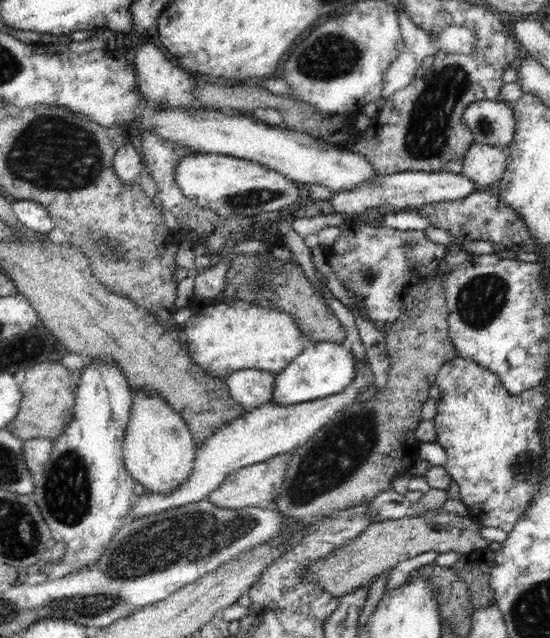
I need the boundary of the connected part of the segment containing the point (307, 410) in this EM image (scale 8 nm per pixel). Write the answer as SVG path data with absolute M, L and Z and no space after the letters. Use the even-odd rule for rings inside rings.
M355 359L355 379L343 391L329 397L314 399L310 402L293 405L263 404L248 410L239 417L220 425L214 434L196 449L195 461L191 473L168 494L148 491L143 495L133 494L130 499L129 517L145 517L153 513L197 503L207 499L208 495L231 473L248 465L265 461L274 455L291 453L293 449L303 447L338 412L348 405L357 403L356 397L374 383L374 373L368 360Z

